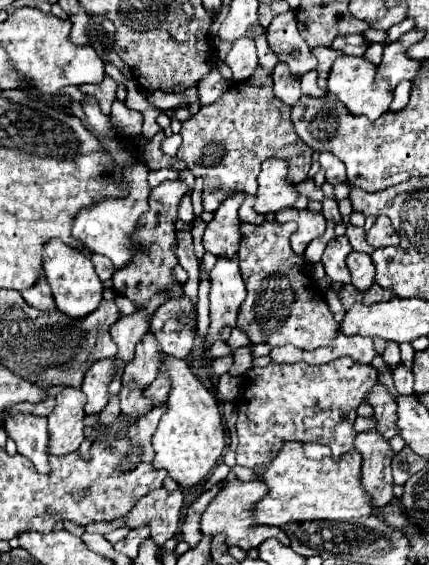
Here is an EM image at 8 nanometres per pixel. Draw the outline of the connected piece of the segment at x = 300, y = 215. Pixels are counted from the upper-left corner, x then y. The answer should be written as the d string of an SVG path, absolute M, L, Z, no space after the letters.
M281 209L275 213L275 221L285 223L285 221L295 221L297 231L291 235L291 247L297 255L303 255L305 247L323 235L325 231L325 217L321 213L311 213L311 211L297 211L297 209Z

